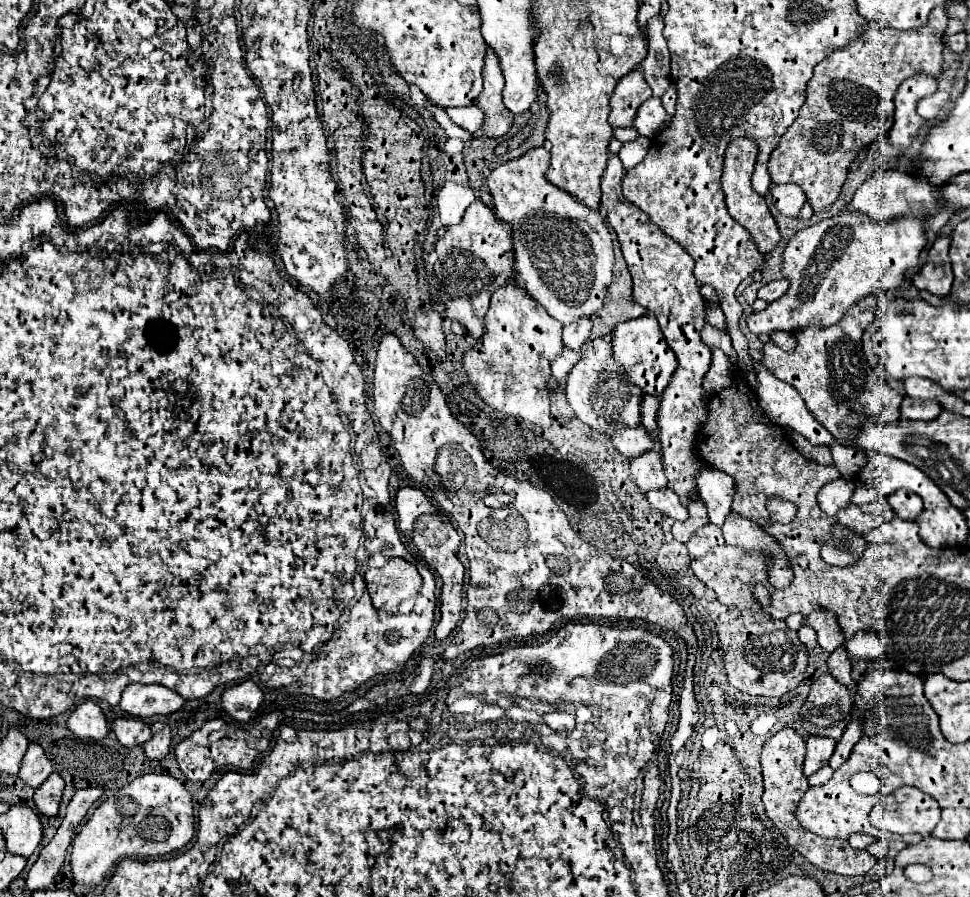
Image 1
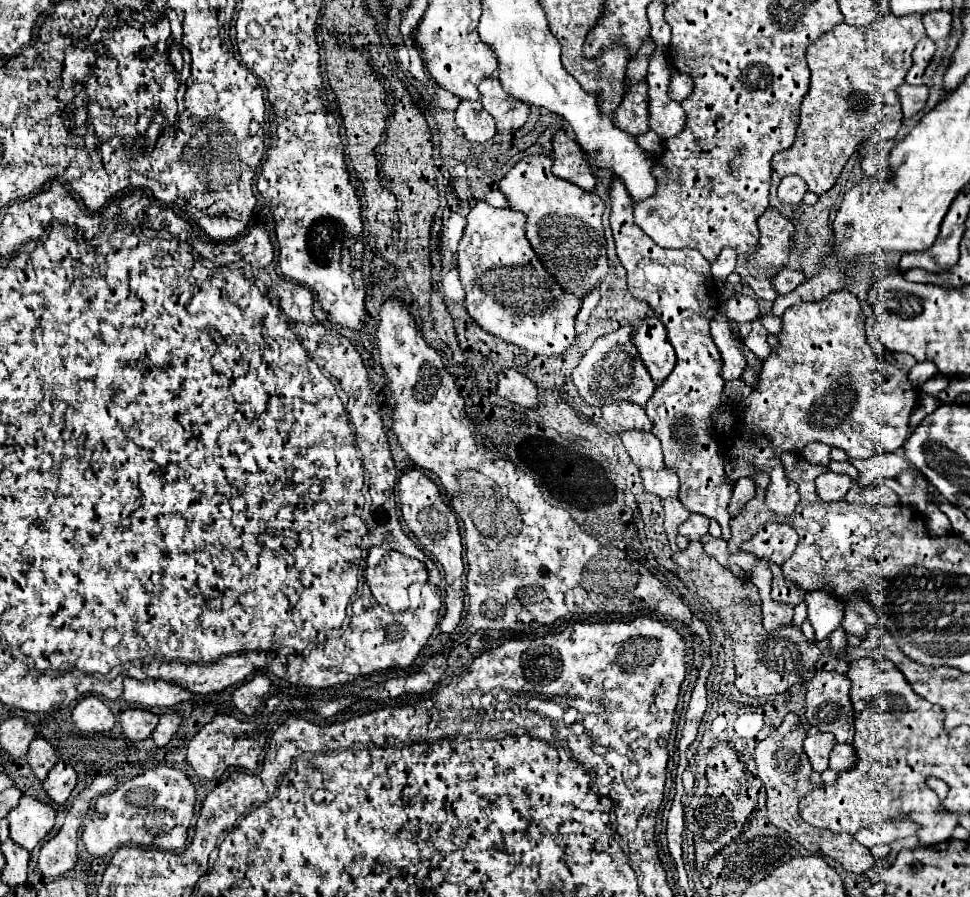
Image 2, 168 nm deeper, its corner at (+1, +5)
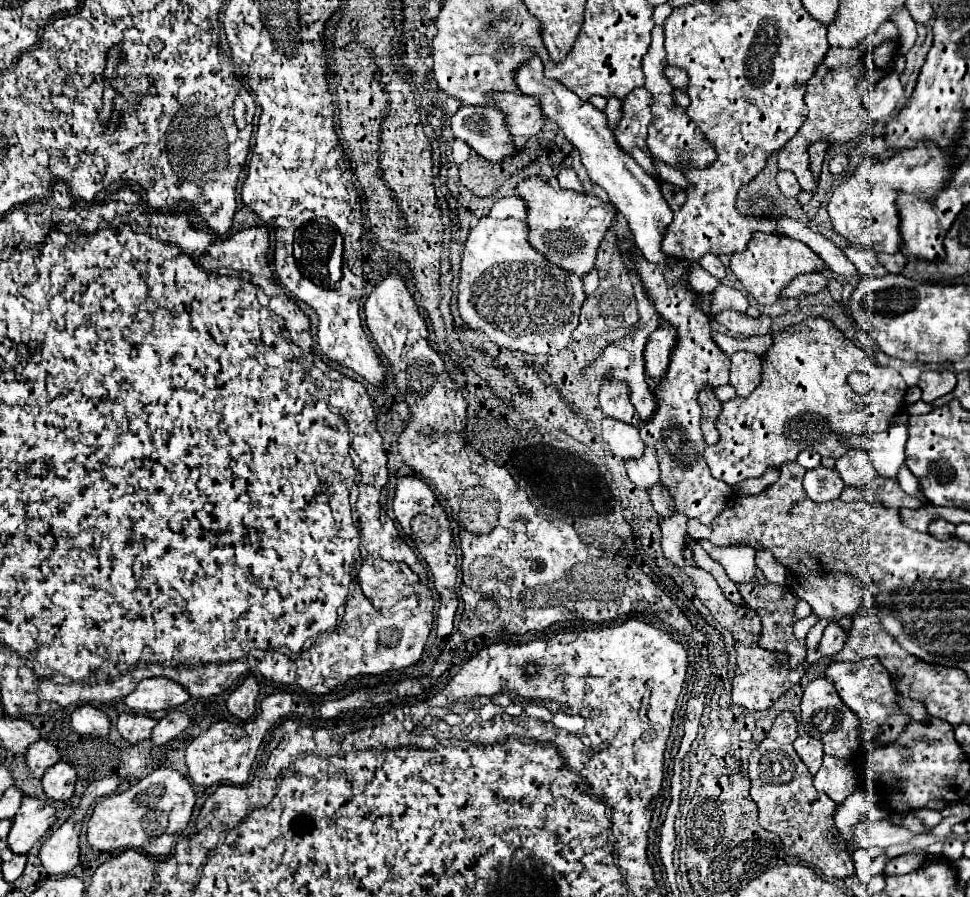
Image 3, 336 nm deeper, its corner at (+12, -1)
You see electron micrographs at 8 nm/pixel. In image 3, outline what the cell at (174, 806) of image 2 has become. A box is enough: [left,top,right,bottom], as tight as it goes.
[86,768,196,856]

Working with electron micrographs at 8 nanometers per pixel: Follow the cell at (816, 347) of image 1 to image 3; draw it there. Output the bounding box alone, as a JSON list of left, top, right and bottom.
[704,318,908,484]

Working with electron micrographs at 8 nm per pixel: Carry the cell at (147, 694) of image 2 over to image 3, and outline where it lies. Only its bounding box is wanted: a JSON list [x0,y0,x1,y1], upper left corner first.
[124,678,190,714]

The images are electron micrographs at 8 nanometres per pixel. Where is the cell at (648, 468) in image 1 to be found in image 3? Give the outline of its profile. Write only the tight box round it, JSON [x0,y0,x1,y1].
[602,418,644,460]

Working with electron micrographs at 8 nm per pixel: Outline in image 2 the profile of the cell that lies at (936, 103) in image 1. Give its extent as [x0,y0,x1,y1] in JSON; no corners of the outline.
[897,84,929,118]

